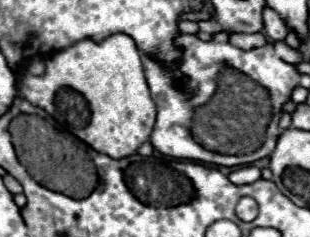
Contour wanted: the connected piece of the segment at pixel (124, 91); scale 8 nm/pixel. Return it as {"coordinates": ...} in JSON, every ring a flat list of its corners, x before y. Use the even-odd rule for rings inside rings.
{"coordinates":[[123,32,111,34,101,42,95,42,93,38,83,38,65,50,53,52,47,58,45,74,33,76,29,72,21,72,17,76,17,88,19,94,27,98,33,106,47,110,47,114,51,114,61,124,61,128,89,144,93,150,111,158,131,156,145,140,149,140,157,118,157,110,151,100,141,64,141,52,135,40]]}

